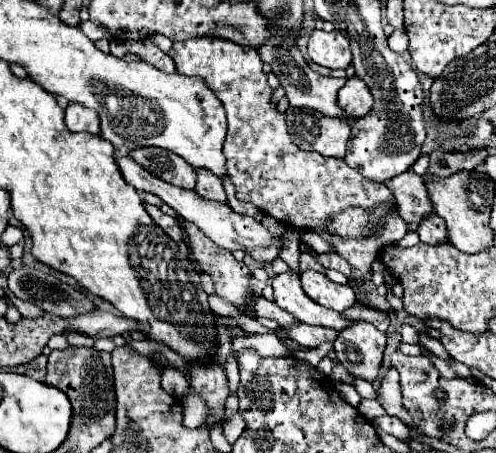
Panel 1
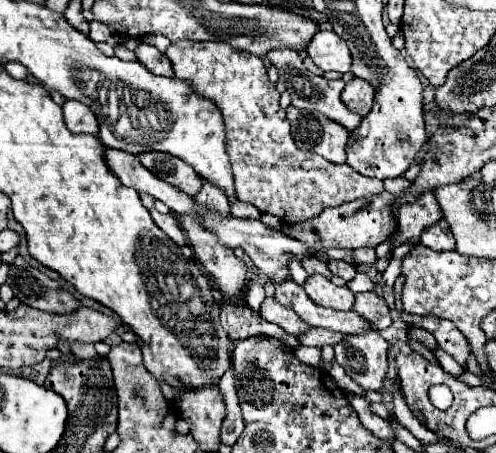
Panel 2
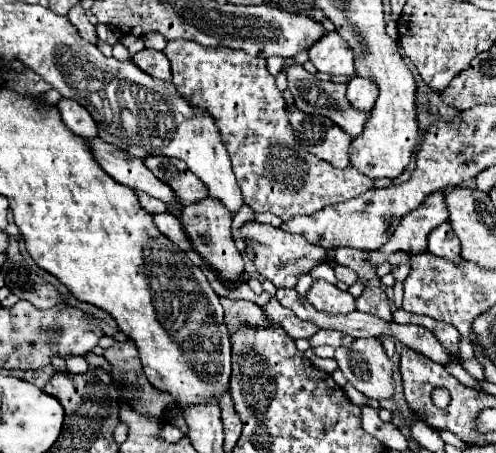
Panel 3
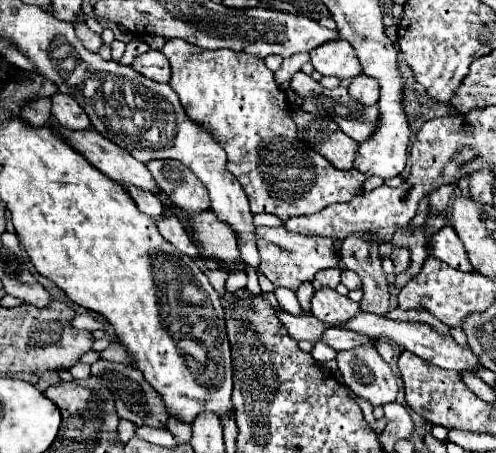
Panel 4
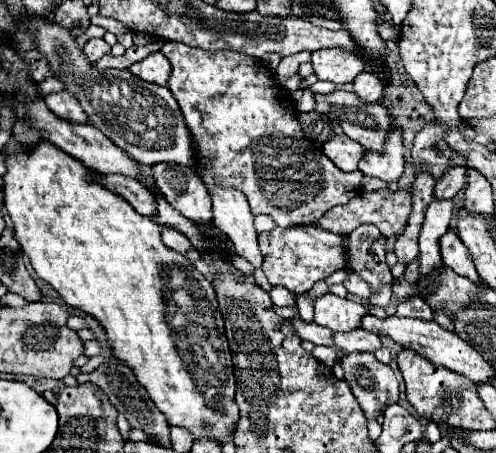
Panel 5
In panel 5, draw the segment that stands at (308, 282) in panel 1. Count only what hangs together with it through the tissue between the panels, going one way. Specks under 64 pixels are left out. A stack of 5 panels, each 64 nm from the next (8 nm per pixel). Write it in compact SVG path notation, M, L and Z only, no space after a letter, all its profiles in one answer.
M324 294L314 302L314 322L318 326L326 326L332 332L350 332L350 330L358 330L362 326L362 318L366 316L366 306L352 302L348 298L338 298L334 294Z

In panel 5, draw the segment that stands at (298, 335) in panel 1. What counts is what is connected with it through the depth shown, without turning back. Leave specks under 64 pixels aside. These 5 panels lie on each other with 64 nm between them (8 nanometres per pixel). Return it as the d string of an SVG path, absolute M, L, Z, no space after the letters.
M356 330L356 332L344 332L344 334L334 334L334 342L338 348L342 348L344 352L376 352L378 348L382 348L382 340L378 334L374 332L366 332L366 330Z

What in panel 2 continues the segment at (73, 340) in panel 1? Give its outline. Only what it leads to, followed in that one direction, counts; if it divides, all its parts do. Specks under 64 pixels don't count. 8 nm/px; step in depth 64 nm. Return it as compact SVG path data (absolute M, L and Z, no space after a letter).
M74 342L70 345L70 349L74 355L84 360L92 360L92 358L98 356L93 344L79 344L78 342Z

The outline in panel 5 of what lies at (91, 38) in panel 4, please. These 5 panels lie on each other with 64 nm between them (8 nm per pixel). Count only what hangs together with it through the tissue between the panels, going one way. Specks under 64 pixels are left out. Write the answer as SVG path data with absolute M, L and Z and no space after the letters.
M92 38L92 40L88 40L88 44L86 44L86 48L84 48L84 54L88 56L88 60L96 62L96 60L100 60L102 56L110 54L110 44L106 44L102 38Z

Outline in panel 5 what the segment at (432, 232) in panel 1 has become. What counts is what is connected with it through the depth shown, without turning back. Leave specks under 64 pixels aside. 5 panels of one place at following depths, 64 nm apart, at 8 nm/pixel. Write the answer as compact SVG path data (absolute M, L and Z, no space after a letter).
M446 232L444 238L440 238L440 252L442 252L442 260L448 268L452 268L456 274L468 278L474 284L480 282L472 256L470 256L468 248L464 248L464 244L456 236L456 232Z

